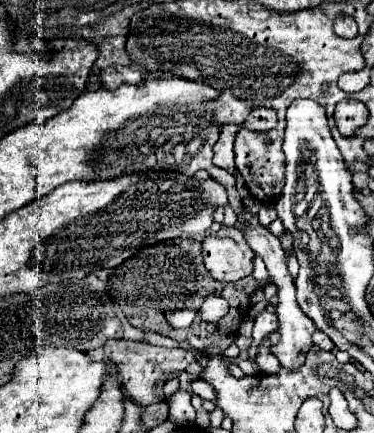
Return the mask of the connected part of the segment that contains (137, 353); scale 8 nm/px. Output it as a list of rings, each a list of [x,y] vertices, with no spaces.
[[[108,339],[104,343],[104,355],[106,359],[114,361],[120,371],[120,381],[124,385],[124,391],[138,403],[142,405],[152,405],[164,399],[164,393],[154,393],[156,385],[162,385],[164,381],[170,379],[170,375],[176,375],[184,371],[192,361],[198,359],[196,349],[166,349],[166,347],[156,347],[144,341],[130,341],[130,339]]]

